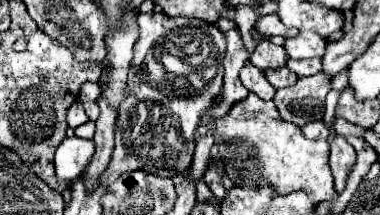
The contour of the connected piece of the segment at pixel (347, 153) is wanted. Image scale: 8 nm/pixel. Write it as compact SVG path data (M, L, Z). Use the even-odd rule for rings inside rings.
M337 136L331 142L329 166L331 166L331 172L335 176L335 192L341 194L345 190L347 178L355 166L355 150L353 150L353 146L349 146L349 142L345 142L343 136Z

